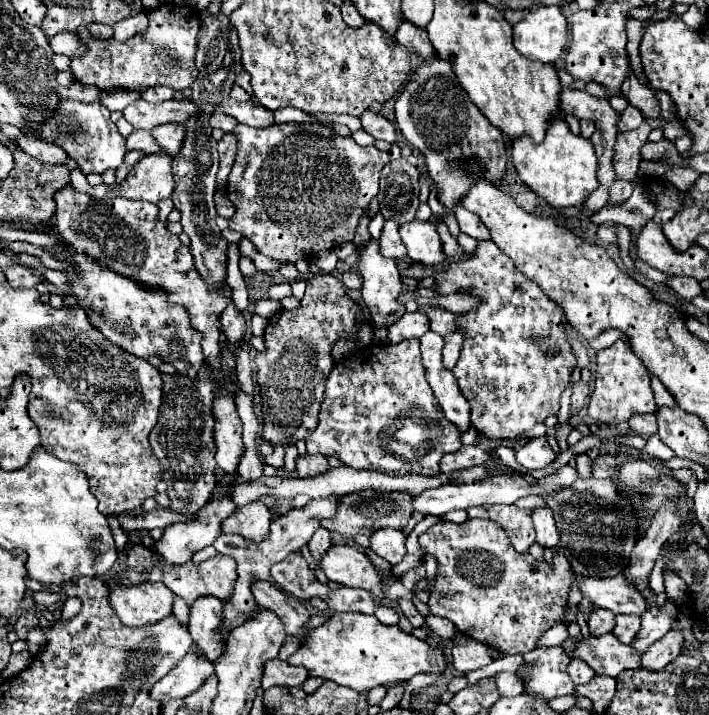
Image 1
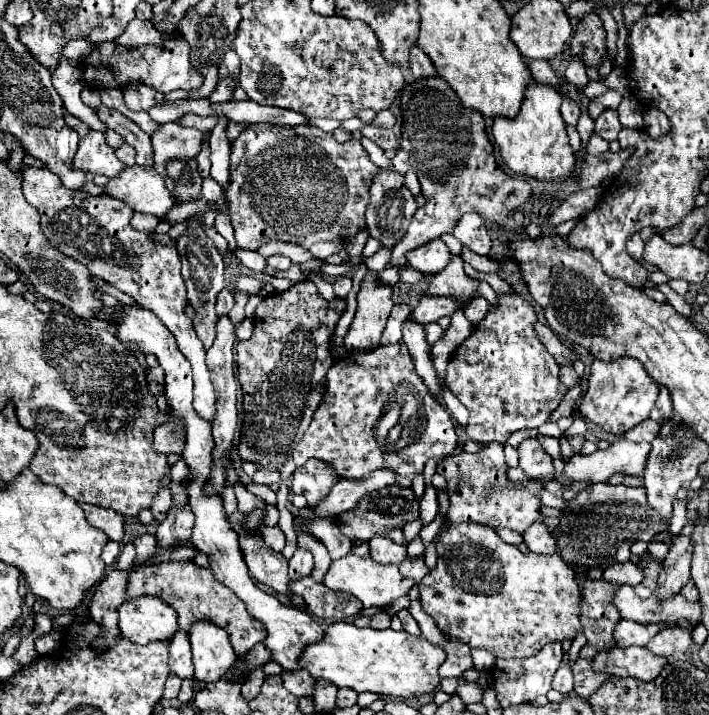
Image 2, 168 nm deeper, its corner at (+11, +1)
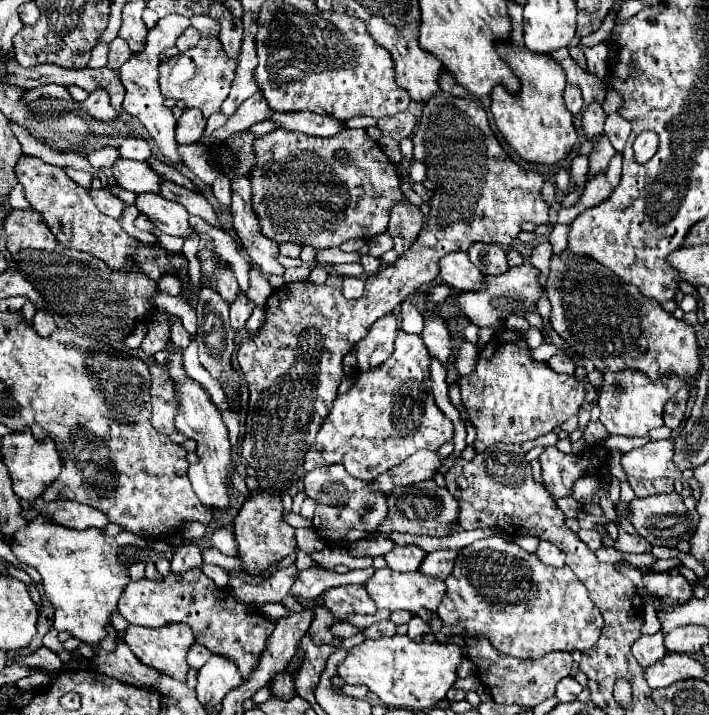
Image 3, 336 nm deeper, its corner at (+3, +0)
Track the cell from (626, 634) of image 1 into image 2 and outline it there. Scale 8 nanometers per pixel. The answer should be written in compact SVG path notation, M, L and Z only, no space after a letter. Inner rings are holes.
M621 619L615 629L613 637L619 647L631 647L631 645L647 645L647 641L659 631L659 629L671 628L672 623L653 623L653 625L641 625L637 621Z

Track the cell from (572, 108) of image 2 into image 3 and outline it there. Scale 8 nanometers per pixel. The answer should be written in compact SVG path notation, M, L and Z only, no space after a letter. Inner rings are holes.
M567 82L565 90L563 90L563 98L565 98L565 104L567 104L569 112L571 112L573 116L577 116L577 114L581 112L581 108L583 108L583 98L581 98L581 90L579 90L579 86Z

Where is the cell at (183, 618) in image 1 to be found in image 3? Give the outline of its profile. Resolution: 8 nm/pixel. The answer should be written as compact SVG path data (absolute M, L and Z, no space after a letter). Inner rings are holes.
M193 644L191 650L189 650L189 654L187 654L187 662L189 662L189 666L195 668L195 670L199 670L209 658L211 658L211 650L207 650L207 648L201 646L201 644Z

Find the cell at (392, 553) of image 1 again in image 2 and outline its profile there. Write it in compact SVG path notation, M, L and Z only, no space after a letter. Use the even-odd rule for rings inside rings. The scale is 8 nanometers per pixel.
M377 535L373 539L369 539L369 547L371 547L371 559L377 561L377 563L401 563L405 557L407 557L407 549L405 545L397 545L393 543L389 537L383 537L383 535Z

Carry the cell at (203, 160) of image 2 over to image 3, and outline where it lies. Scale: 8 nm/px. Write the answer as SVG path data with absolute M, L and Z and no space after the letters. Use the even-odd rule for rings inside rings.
M223 174L217 176L217 180L215 180L215 184L213 184L213 194L215 194L215 198L217 198L223 206L229 206L229 204L231 204L231 182L229 182Z

